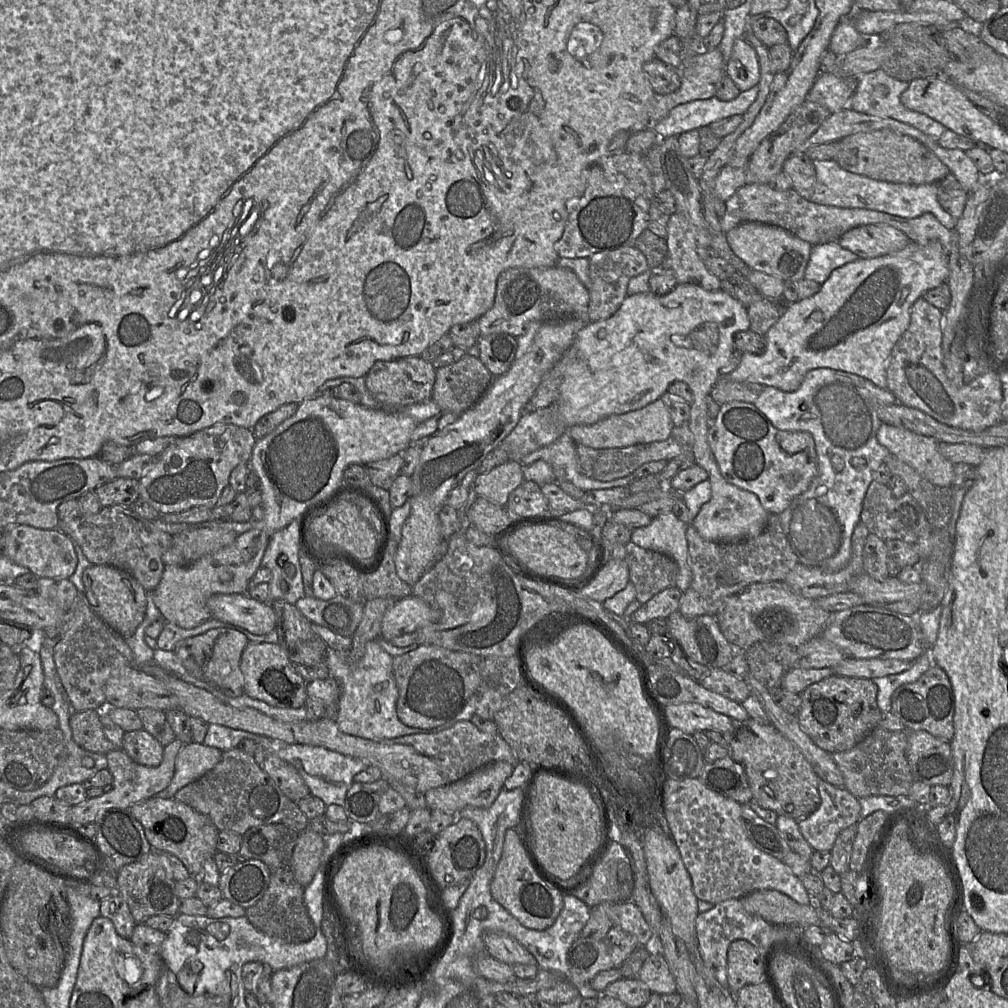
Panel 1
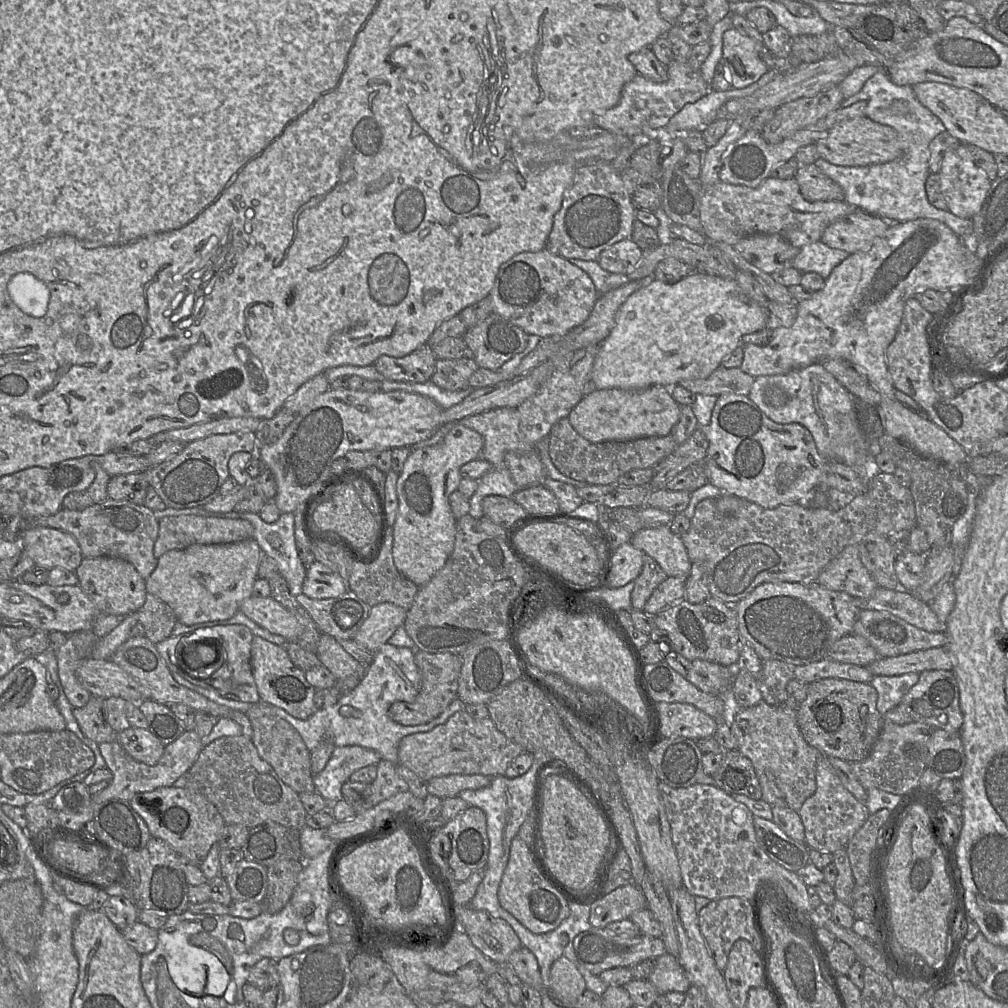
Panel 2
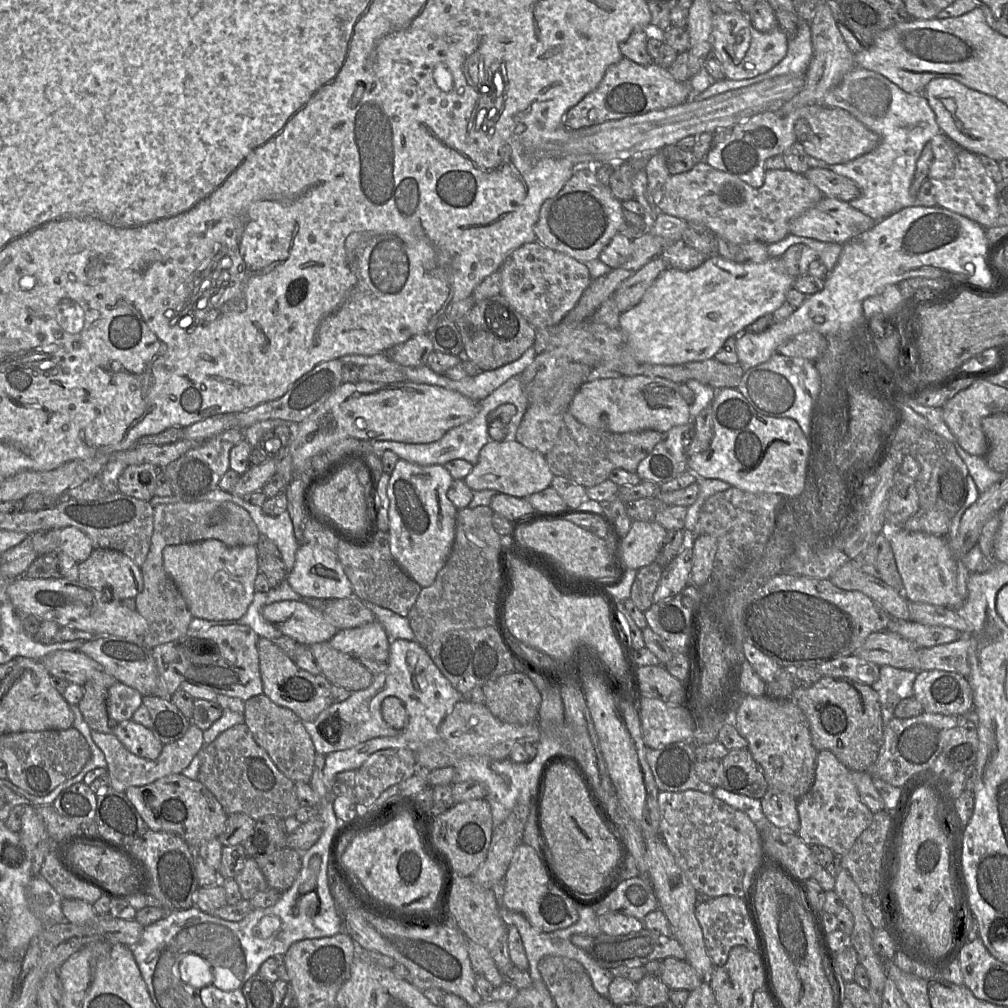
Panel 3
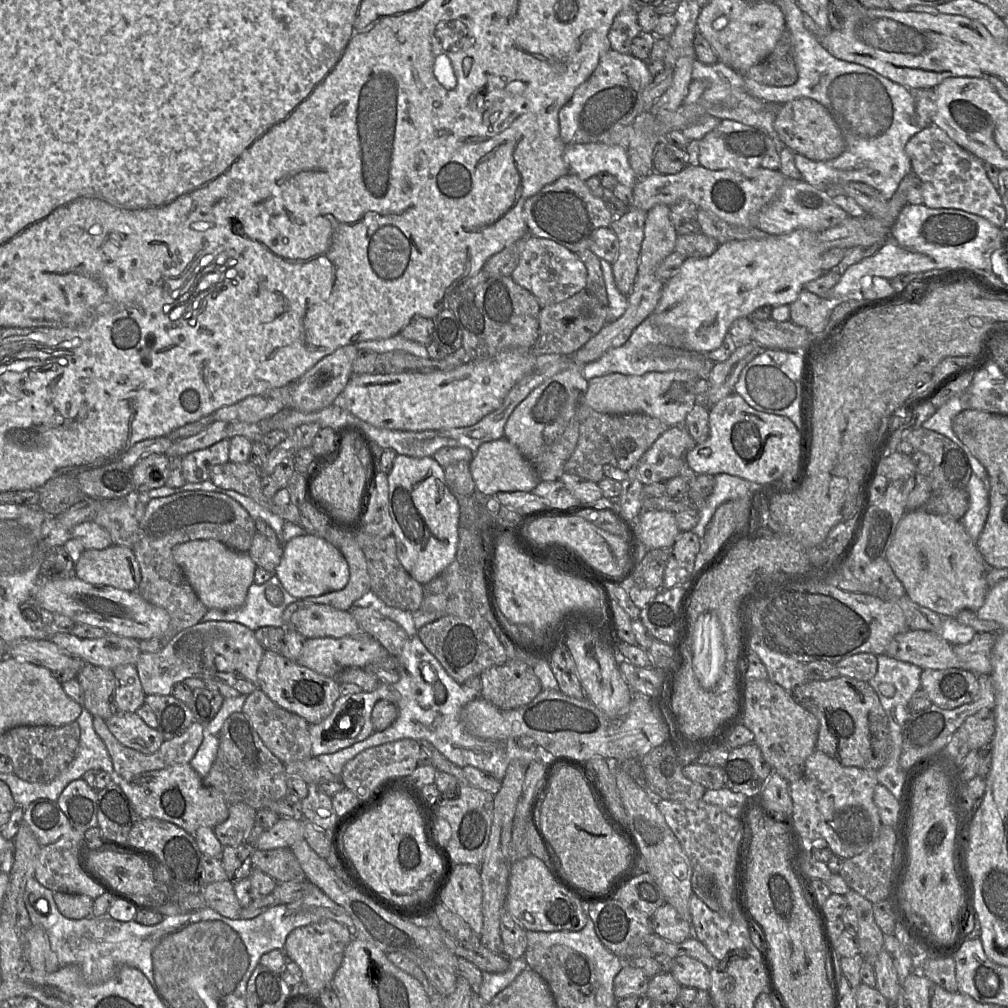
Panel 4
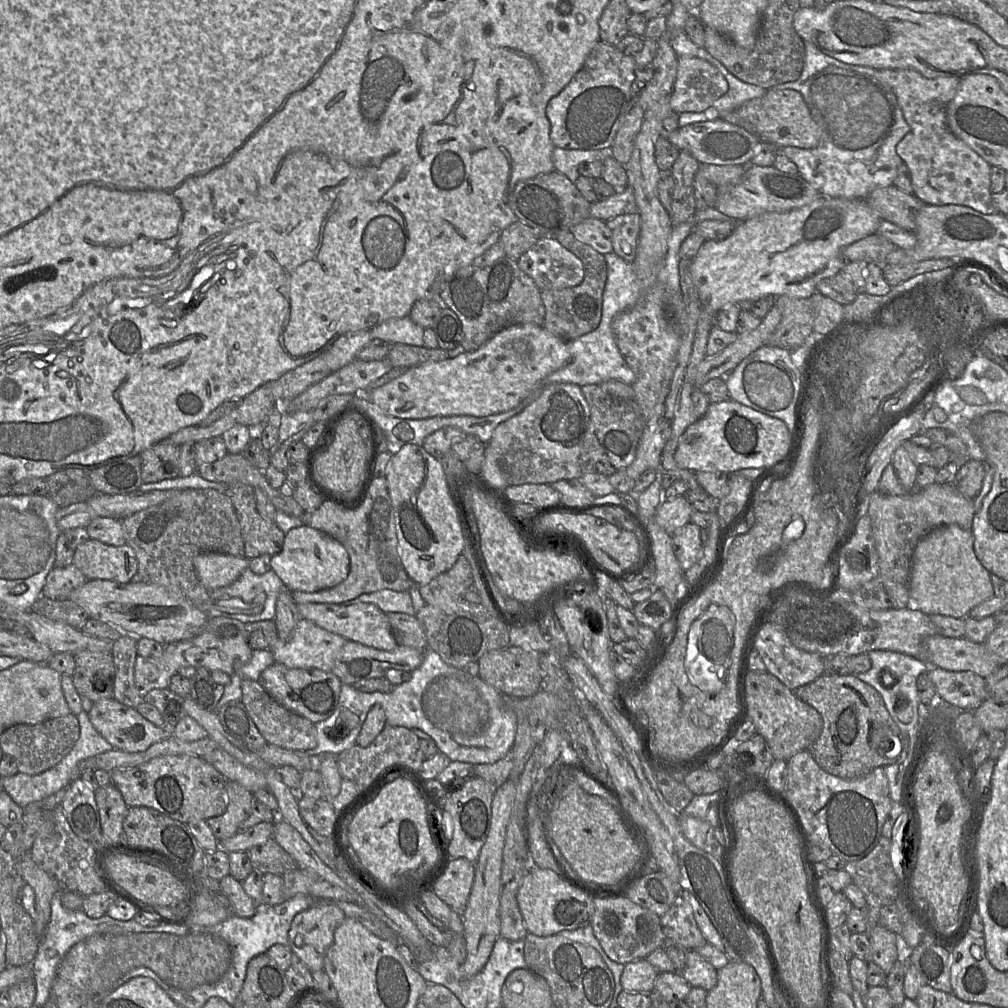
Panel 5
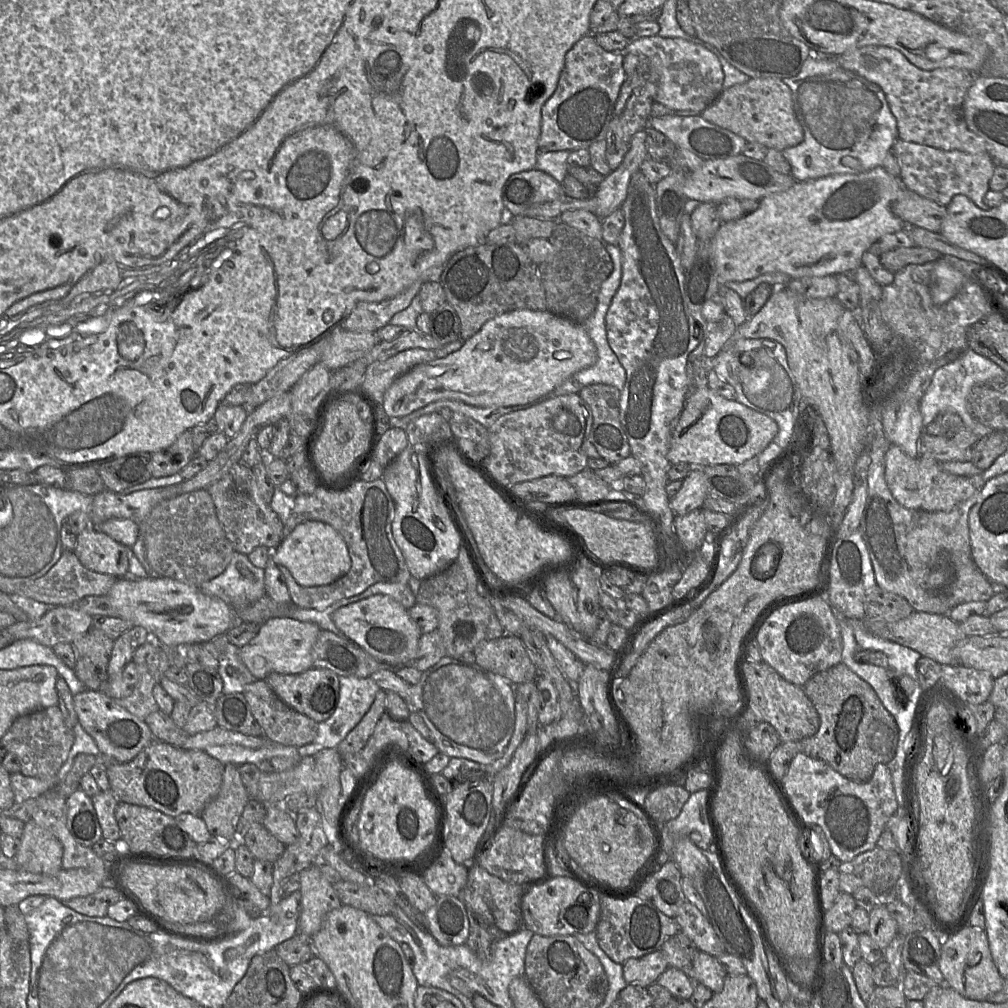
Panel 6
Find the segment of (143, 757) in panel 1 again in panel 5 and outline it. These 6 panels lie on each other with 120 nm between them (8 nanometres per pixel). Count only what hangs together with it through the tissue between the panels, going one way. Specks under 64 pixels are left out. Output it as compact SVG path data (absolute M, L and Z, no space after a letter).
M114 698L91 703L87 713L94 728L112 745L113 749L126 752L142 752L152 744L172 737L175 730L175 725L171 724L155 726L141 716L135 708L126 706Z

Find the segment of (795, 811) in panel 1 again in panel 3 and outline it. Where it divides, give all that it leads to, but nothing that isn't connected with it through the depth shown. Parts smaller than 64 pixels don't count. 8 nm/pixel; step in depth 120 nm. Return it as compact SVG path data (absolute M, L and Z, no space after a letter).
M741 695L735 728L747 740L747 748L761 766L769 789L777 789L796 800L810 790L815 779L818 752L812 745L804 713L791 699Z

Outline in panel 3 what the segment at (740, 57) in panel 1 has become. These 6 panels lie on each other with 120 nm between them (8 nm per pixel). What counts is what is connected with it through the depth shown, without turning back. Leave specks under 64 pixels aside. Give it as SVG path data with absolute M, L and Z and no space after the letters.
M738 9L730 13L716 12L712 20L712 51L722 65L726 79L743 80L756 77L777 65L786 55L788 37L778 26L763 33L752 25L749 15Z

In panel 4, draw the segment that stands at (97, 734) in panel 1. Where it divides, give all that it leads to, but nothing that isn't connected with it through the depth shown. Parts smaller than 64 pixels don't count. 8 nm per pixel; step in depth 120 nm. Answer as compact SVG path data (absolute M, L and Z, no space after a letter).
M85 663L78 671L84 704L94 717L107 720L118 710L115 704L115 676L111 669Z

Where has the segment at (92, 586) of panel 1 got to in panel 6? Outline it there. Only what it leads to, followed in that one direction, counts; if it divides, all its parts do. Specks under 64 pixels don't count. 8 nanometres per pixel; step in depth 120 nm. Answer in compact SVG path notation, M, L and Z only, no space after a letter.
M96 526L77 535L74 553L81 564L91 571L117 578L128 575L127 547L98 530Z

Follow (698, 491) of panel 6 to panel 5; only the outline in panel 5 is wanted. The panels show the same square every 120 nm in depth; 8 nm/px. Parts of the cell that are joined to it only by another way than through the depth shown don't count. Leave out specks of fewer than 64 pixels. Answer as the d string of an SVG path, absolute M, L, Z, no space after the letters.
M684 495L672 500L662 501L656 509L655 520L668 534L673 535L676 530L690 522L694 511Z

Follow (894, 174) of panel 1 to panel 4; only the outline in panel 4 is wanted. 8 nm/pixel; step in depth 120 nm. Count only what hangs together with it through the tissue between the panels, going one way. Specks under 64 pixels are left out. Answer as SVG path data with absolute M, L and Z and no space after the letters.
M798 98L777 106L773 128L785 146L814 161L834 159L845 149L836 121L822 104L810 98Z

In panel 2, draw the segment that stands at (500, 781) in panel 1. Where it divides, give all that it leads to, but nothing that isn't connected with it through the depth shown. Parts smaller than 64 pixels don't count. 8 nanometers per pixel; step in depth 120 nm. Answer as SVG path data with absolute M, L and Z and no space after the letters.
M451 774L427 781L428 794L441 799L458 796L464 790L477 790L490 784L495 776Z

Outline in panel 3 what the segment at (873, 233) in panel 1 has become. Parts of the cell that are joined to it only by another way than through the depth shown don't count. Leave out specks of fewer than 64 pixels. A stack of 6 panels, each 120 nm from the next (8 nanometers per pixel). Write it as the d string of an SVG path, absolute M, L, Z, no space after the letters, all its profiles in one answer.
M824 196L814 207L792 221L790 234L844 245L871 229L876 222L870 216L853 208L848 202Z

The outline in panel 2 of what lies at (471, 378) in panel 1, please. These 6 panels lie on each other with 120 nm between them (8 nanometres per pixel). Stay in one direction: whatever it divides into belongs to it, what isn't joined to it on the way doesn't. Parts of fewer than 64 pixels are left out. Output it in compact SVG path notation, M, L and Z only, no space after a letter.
M437 359L431 381L439 388L457 391L469 386L469 379L479 368L474 359Z

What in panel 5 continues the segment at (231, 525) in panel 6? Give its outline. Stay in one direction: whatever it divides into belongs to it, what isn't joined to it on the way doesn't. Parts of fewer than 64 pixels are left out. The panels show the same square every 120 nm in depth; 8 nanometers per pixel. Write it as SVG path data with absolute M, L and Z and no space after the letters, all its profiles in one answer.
M243 484L228 485L226 492L235 508L248 560L263 554L273 556L282 550L285 533L275 521L264 519L257 510L254 488Z

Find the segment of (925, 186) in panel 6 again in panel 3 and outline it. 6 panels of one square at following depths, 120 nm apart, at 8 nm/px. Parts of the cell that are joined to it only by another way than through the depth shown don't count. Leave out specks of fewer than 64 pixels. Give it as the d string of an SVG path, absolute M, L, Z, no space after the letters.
M943 132L930 140L933 161L927 179L931 183L936 206L963 215L984 228L996 226L1000 216L997 202L997 184L989 176L979 157L962 148Z

